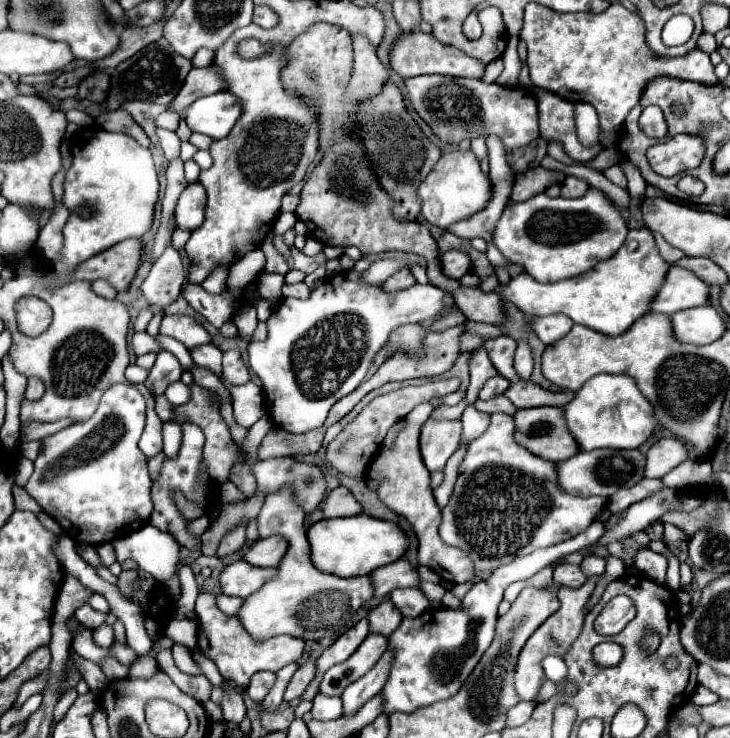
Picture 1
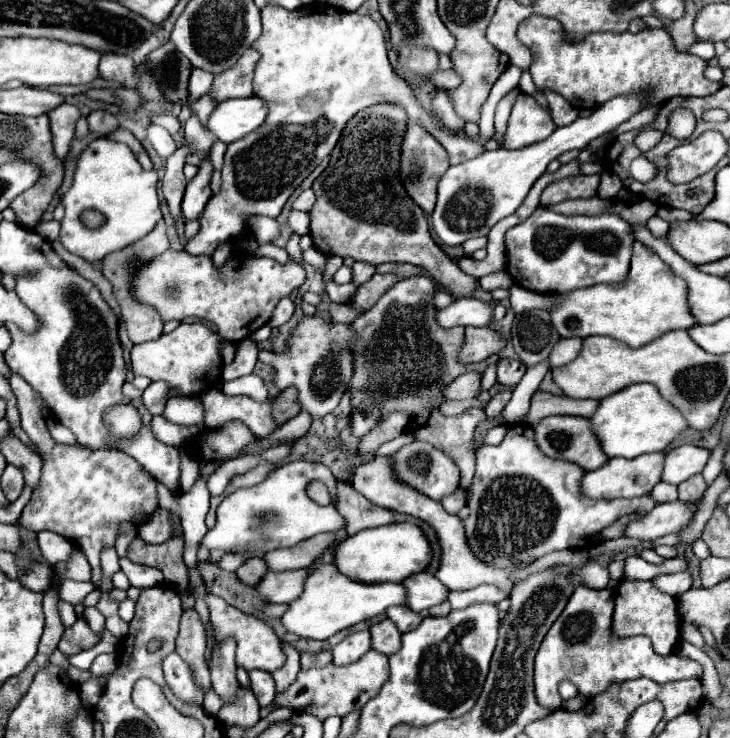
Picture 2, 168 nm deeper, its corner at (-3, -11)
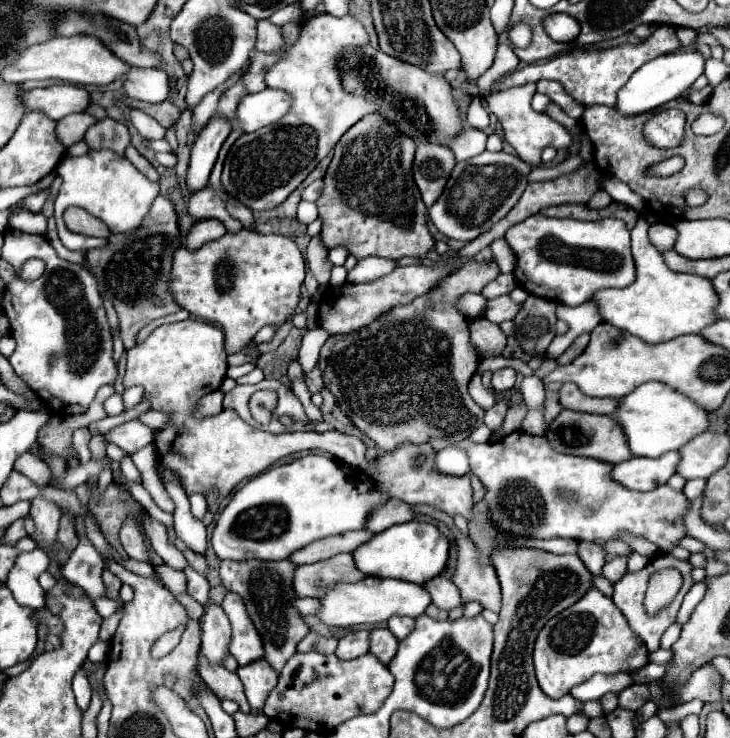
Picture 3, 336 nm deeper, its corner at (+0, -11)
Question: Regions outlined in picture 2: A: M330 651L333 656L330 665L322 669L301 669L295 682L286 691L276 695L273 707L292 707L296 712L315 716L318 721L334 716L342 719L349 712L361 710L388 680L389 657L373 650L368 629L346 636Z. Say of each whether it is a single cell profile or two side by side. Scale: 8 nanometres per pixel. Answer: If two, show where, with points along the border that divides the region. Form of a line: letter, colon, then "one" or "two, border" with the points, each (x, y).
A: two, border (370, 646), (352, 663), (346, 665), (335, 665), (332, 663)

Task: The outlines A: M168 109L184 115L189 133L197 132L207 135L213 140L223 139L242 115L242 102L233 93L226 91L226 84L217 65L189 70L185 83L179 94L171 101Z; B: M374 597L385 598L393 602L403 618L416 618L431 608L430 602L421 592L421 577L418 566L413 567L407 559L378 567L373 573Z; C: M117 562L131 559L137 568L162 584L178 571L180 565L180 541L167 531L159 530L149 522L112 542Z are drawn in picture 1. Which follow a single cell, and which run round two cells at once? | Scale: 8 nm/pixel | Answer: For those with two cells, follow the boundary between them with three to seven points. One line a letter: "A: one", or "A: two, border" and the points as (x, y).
A: two, border (225, 90), (221, 89), (213, 94), (200, 96), (183, 114)
B: two, border (419, 589), (409, 587), (395, 588), (388, 596)
C: one

